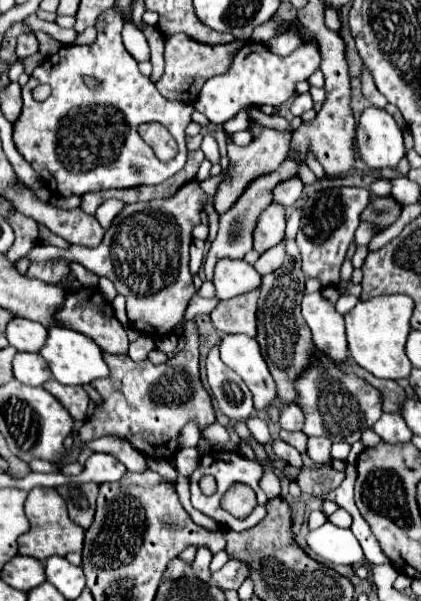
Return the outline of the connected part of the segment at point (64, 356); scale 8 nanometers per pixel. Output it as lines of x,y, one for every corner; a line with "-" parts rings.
53,327
53,333
49,333
47,343
41,347
39,355
47,361
53,377
63,385
83,385
91,383
93,379
107,377
109,367
103,361
103,353
95,341
91,341
87,335
77,333
67,327

